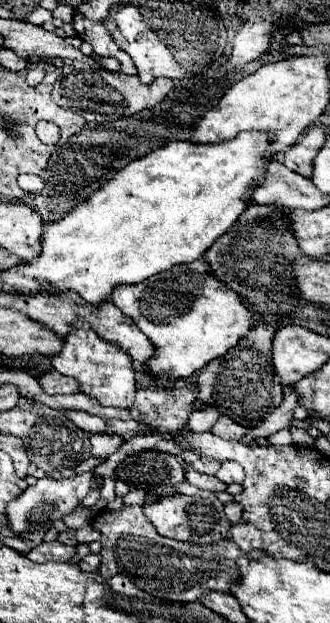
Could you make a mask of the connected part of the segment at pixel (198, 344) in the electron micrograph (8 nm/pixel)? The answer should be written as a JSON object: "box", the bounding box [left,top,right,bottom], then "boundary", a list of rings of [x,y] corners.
{"box":[111,259,265,379],"boundary":[[[205,259],[173,267],[135,285],[119,285],[111,293],[111,303],[129,315],[155,343],[157,351],[147,363],[149,373],[169,379],[191,377],[209,361],[223,357],[227,349],[247,337],[247,331],[265,317],[247,307],[247,303],[227,287],[227,283],[211,275]]]}

